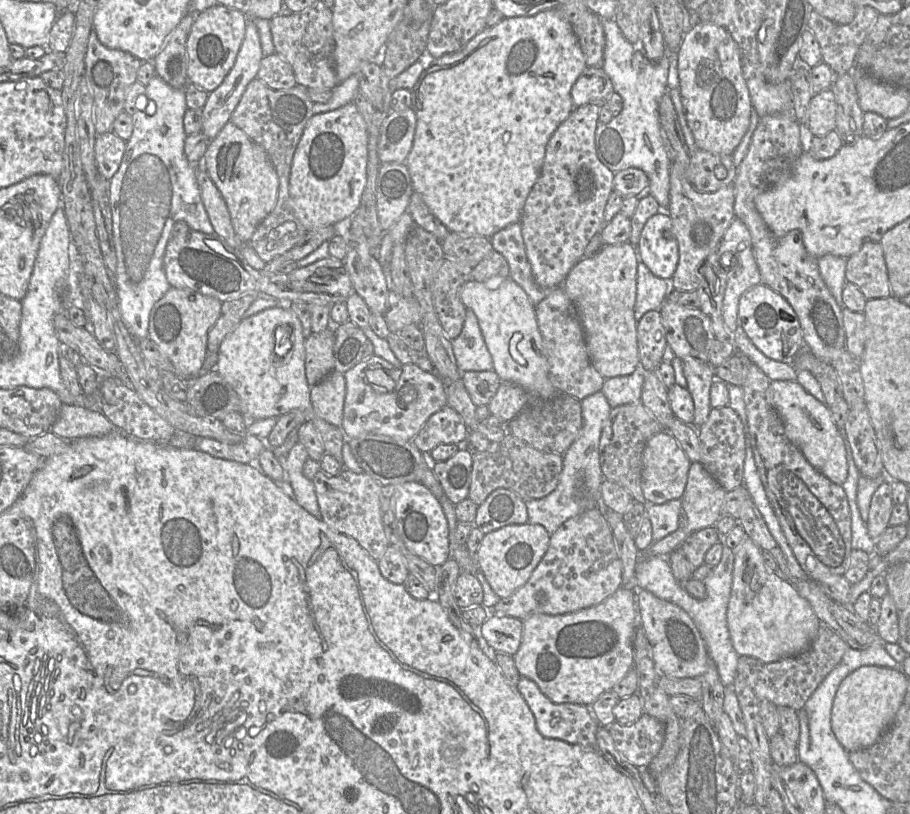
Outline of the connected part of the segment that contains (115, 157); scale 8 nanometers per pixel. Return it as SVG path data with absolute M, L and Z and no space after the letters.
M113 131L97 135L95 160L99 174L110 180L117 172L124 155L126 141Z

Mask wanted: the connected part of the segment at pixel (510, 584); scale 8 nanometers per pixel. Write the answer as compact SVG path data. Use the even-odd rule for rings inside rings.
M540 524L507 525L484 535L475 553L476 569L481 571L495 594L507 598L521 588L545 555L550 542L550 534Z

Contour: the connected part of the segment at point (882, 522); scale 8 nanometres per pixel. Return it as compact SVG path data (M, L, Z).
M886 480L878 487L871 499L867 530L873 540L881 536L889 527L893 506L891 480Z

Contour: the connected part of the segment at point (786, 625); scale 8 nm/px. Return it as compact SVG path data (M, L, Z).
M745 537L733 552L732 588L726 618L737 654L770 663L806 651L820 625L809 602L787 580L765 566L762 550L750 537Z

